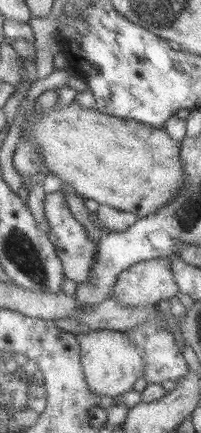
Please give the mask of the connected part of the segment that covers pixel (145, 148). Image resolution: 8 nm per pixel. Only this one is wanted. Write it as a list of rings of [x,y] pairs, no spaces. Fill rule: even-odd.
[[[75,100],[65,107],[55,105],[51,111],[41,115],[35,113],[35,104],[29,111],[20,127],[19,140],[33,142],[48,172],[72,186],[83,198],[93,199],[99,205],[110,206],[121,212],[131,212],[137,219],[141,219],[163,209],[184,184],[179,143],[173,142],[165,129],[103,115],[94,109],[85,110]]]

